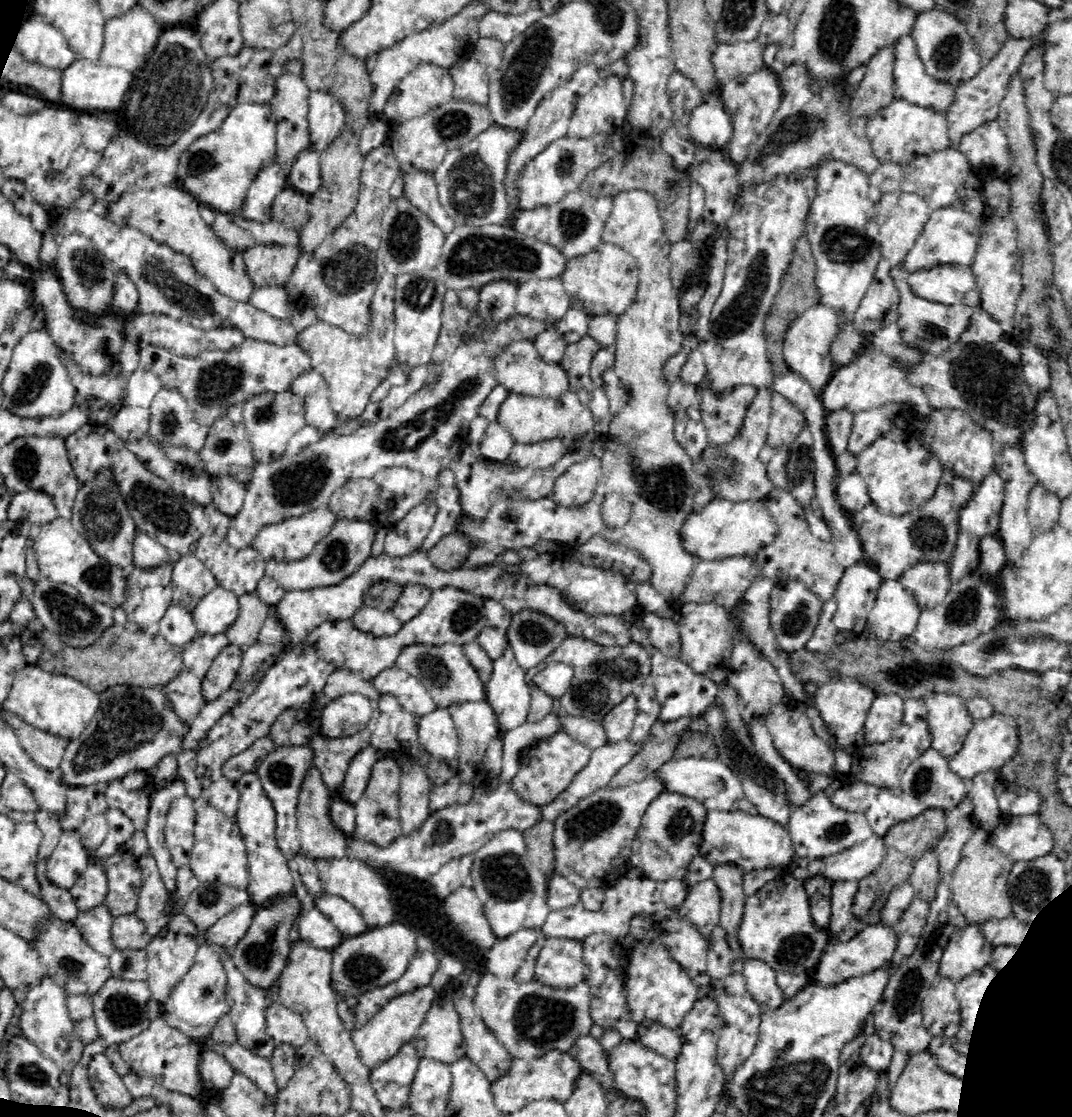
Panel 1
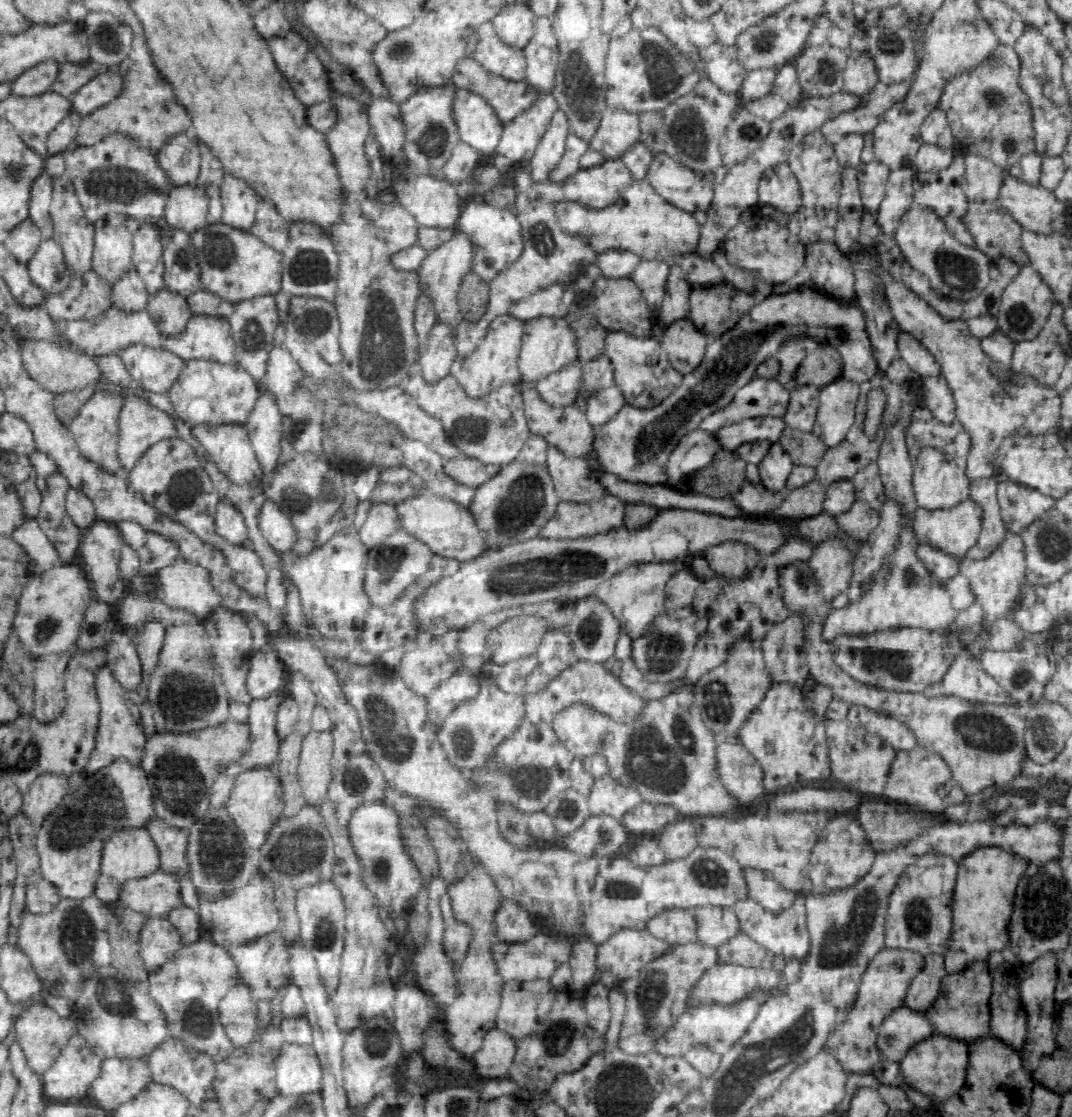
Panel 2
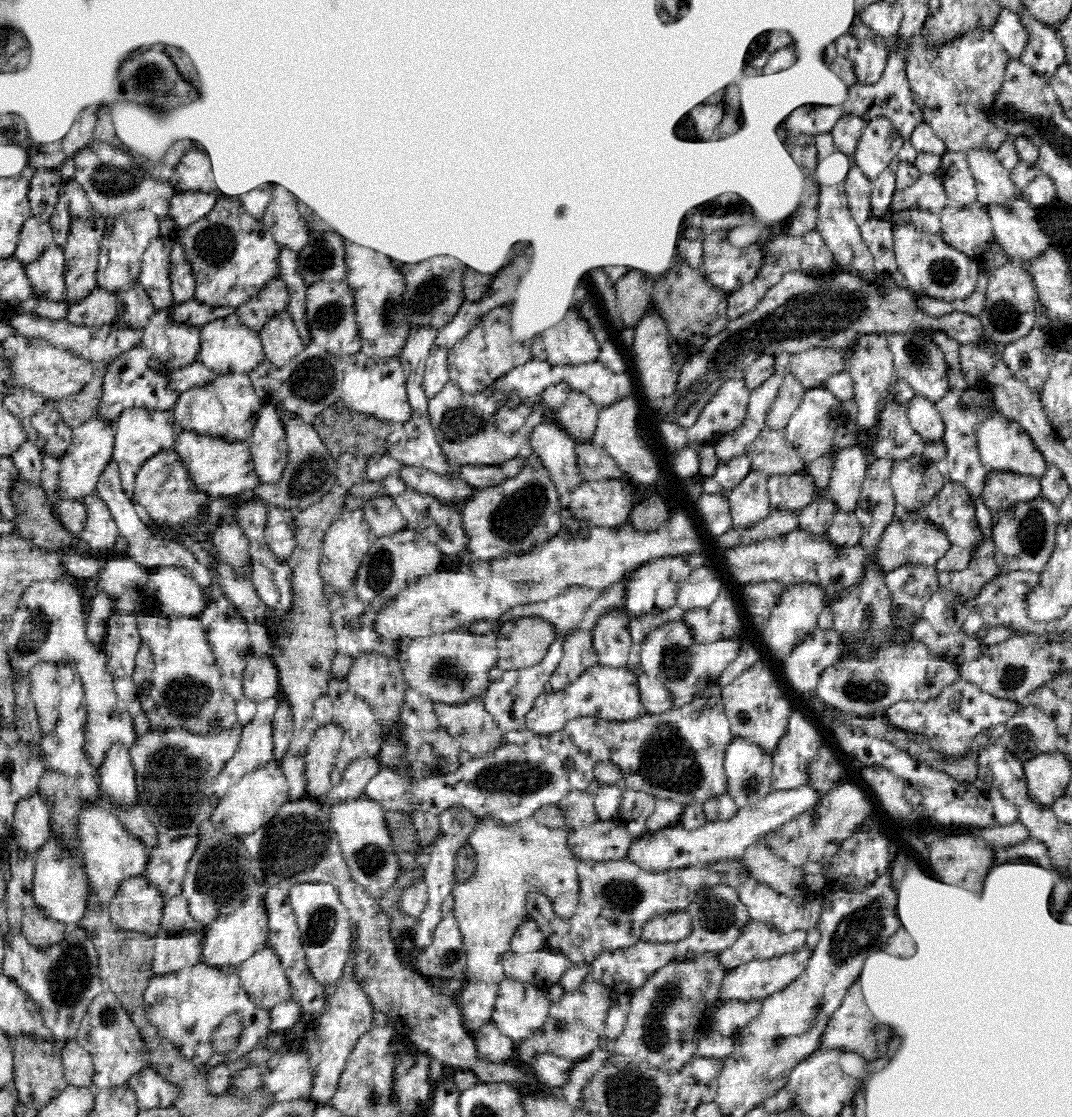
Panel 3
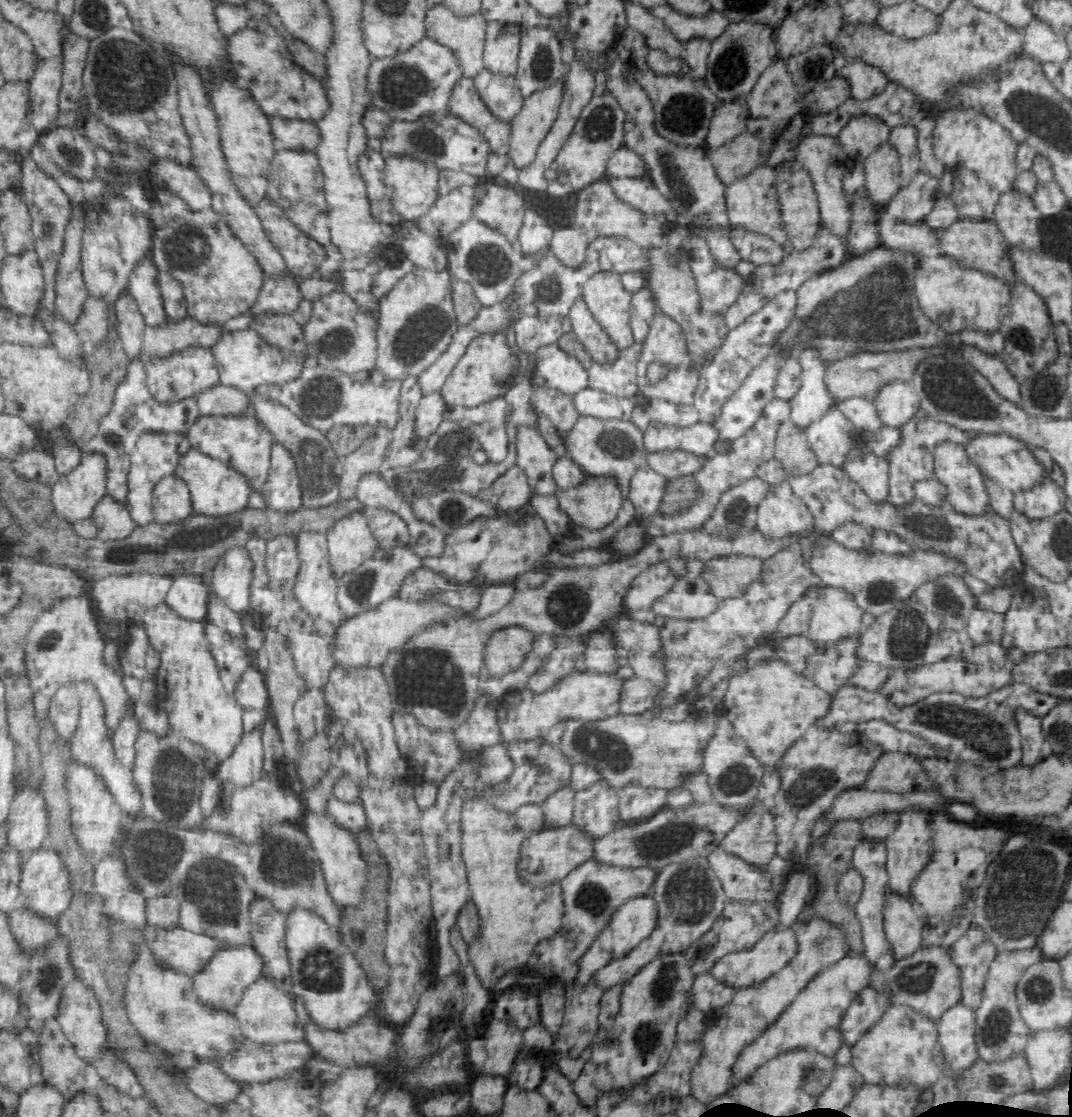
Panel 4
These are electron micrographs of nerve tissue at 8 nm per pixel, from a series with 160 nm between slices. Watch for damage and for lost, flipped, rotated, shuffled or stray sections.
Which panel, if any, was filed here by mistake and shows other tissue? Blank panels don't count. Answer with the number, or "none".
none

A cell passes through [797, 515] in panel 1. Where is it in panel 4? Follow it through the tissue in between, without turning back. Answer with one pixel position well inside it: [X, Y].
[270, 611]

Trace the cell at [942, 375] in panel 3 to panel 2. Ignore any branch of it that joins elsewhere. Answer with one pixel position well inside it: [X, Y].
[919, 358]

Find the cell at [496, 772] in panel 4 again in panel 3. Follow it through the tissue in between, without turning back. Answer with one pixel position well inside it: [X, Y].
[478, 735]

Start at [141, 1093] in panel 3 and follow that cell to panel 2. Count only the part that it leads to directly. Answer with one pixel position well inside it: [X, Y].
[173, 1064]

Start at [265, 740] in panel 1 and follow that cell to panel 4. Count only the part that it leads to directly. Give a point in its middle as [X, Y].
[827, 251]

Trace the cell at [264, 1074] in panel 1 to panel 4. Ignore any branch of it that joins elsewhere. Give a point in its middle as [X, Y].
[712, 26]

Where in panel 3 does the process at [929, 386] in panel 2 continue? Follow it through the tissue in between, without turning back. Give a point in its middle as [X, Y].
[923, 414]

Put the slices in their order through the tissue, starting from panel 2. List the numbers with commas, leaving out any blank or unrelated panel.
2, 3, 4, 1

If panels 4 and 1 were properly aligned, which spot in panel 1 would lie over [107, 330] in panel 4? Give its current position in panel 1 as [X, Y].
[887, 900]

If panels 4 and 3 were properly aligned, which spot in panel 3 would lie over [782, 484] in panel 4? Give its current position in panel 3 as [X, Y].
[756, 485]

